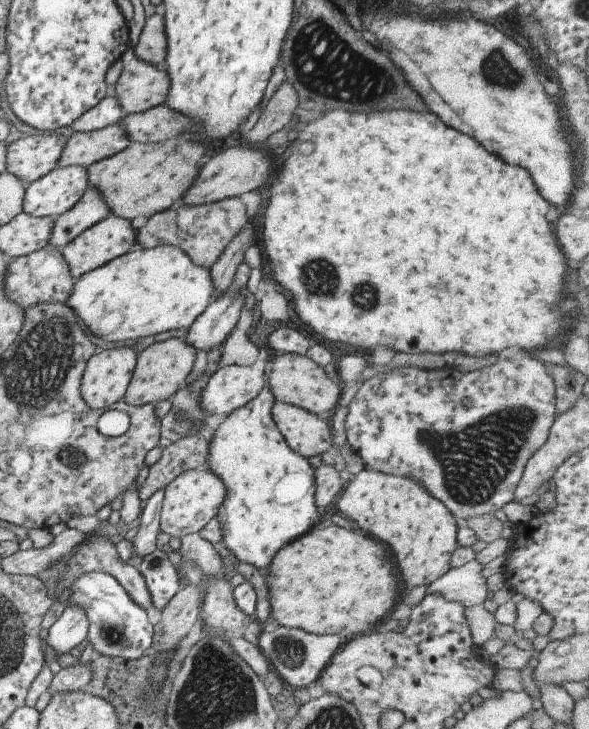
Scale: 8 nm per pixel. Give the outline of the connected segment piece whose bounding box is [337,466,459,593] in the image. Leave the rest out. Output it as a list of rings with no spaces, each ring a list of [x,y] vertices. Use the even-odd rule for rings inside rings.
[[[365,466],[341,491],[339,512],[392,548],[407,593],[417,586],[430,586],[452,567],[452,555],[459,547],[455,516],[418,480],[396,478]]]

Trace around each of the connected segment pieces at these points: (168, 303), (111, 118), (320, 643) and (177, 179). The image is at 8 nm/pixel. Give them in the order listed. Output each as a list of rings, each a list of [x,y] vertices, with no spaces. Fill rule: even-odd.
[[[135,246],[126,254],[113,258],[104,266],[92,269],[74,280],[74,288],[66,298],[74,314],[78,315],[93,335],[107,342],[124,342],[129,338],[154,336],[159,332],[189,329],[214,299],[214,280],[210,270],[194,264],[189,255],[175,246],[142,248]]]
[[[110,95],[103,98],[94,108],[82,114],[78,120],[74,120],[70,127],[74,132],[73,134],[76,132],[92,132],[120,123],[120,120],[128,115],[125,110],[122,110],[118,98]]]
[[[278,626],[276,630],[262,632],[259,636],[259,650],[265,655],[270,664],[276,667],[282,677],[285,686],[294,689],[296,687],[308,687],[312,685],[322,674],[322,670],[330,664],[332,656],[341,649],[345,643],[340,635],[317,635],[300,630]]]
[[[186,135],[157,143],[131,142],[118,154],[86,167],[88,186],[100,190],[112,215],[131,221],[140,215],[150,218],[182,203],[205,163],[204,149],[205,143]]]

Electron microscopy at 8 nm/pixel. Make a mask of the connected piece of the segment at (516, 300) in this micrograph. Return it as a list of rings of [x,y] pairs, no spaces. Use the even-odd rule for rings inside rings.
[[[332,110],[332,112],[326,112],[318,122],[309,122],[302,126],[292,143],[294,143],[292,152],[286,158],[284,166],[282,166],[282,170],[278,174],[278,180],[272,184],[269,190],[270,200],[268,200],[268,206],[266,206],[264,214],[264,224],[262,224],[262,230],[264,230],[264,250],[266,250],[267,256],[266,263],[272,267],[271,272],[274,274],[276,282],[292,294],[296,313],[302,322],[308,324],[316,334],[320,334],[320,336],[327,338],[330,342],[342,342],[342,344],[350,344],[350,346],[364,348],[364,350],[374,350],[376,346],[386,346],[396,350],[396,352],[406,352],[406,354],[460,352],[460,354],[468,354],[468,356],[488,356],[488,354],[500,354],[502,350],[508,350],[508,348],[518,348],[518,350],[534,354],[540,348],[547,347],[546,344],[552,342],[562,332],[562,316],[564,314],[562,314],[562,310],[558,306],[558,300],[562,296],[568,262],[566,256],[560,252],[560,246],[556,242],[556,234],[552,230],[552,224],[546,218],[550,204],[538,194],[538,190],[536,190],[536,186],[532,182],[532,176],[524,168],[502,162],[498,156],[486,152],[478,142],[474,142],[474,138],[470,138],[470,136],[466,136],[466,134],[462,134],[462,132],[450,128],[450,126],[446,126],[432,112],[386,110],[386,112],[376,112],[376,114],[374,112],[368,112],[368,114],[366,112],[360,112],[360,114],[352,112],[350,114],[350,112],[344,112],[344,110]],[[328,270],[330,270],[330,302],[326,298],[328,296]]]

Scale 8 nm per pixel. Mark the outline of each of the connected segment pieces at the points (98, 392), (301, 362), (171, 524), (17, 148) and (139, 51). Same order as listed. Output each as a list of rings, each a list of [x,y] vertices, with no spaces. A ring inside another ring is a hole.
[[[122,346],[108,348],[108,350],[99,351],[99,354],[92,355],[86,364],[86,370],[84,370],[82,382],[80,382],[80,394],[92,410],[110,409],[116,402],[123,401],[138,355],[132,348],[122,348]]]
[[[278,353],[274,354],[273,359],[274,364],[272,364],[272,372],[268,376],[268,386],[275,400],[293,404],[314,414],[330,418],[339,407],[338,401],[344,391],[344,385],[332,382],[326,374],[325,367],[310,360],[307,354]]]
[[[204,464],[196,470],[187,470],[177,476],[164,489],[162,510],[159,512],[162,532],[182,538],[199,533],[210,520],[217,516],[226,496],[226,484]]]
[[[39,132],[36,136],[23,135],[6,148],[6,173],[31,185],[58,167],[68,138],[46,132]]]
[[[152,15],[147,18],[138,43],[132,49],[136,58],[143,60],[146,64],[163,68],[166,65],[164,17]]]

